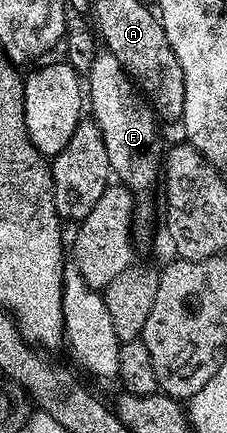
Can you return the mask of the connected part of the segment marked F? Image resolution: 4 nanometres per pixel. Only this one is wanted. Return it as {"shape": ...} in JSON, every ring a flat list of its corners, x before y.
{"shape":[[105,50,95,51,88,79,88,108,94,111,92,119,104,138,104,150,108,150,111,173,135,194,148,191,160,180,159,121,124,66,120,66,116,54]]}

